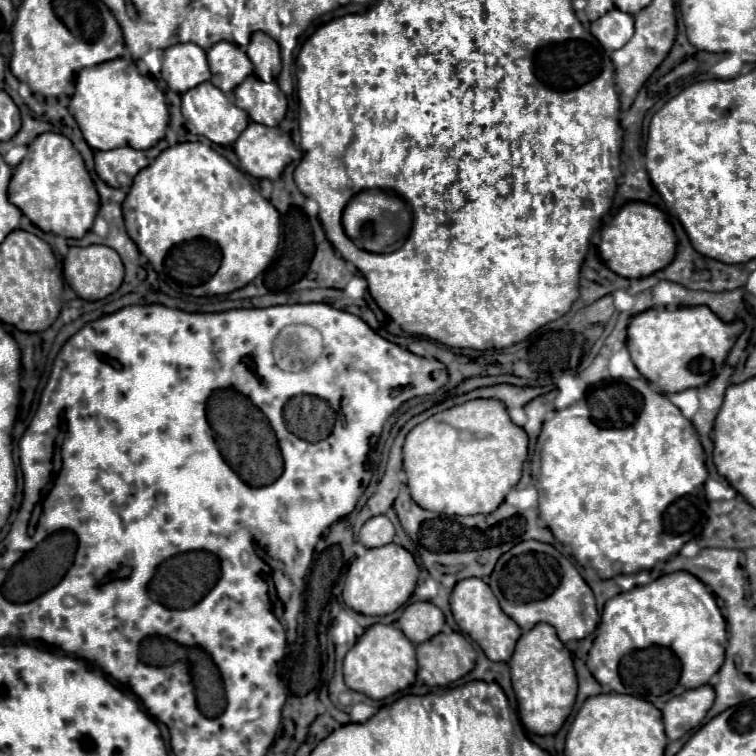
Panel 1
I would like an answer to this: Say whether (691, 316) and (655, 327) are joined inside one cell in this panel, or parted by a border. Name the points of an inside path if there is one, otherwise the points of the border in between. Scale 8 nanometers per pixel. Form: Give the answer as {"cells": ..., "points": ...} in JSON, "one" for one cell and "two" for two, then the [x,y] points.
{"cells":"one","points":[[673,315]]}

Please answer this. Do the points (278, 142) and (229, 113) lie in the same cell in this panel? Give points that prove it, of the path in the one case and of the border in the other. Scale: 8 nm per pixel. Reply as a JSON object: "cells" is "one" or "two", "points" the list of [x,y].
{"cells":"two","points":[[231,145],[238,138],[240,138],[241,133],[249,125],[250,120]]}

